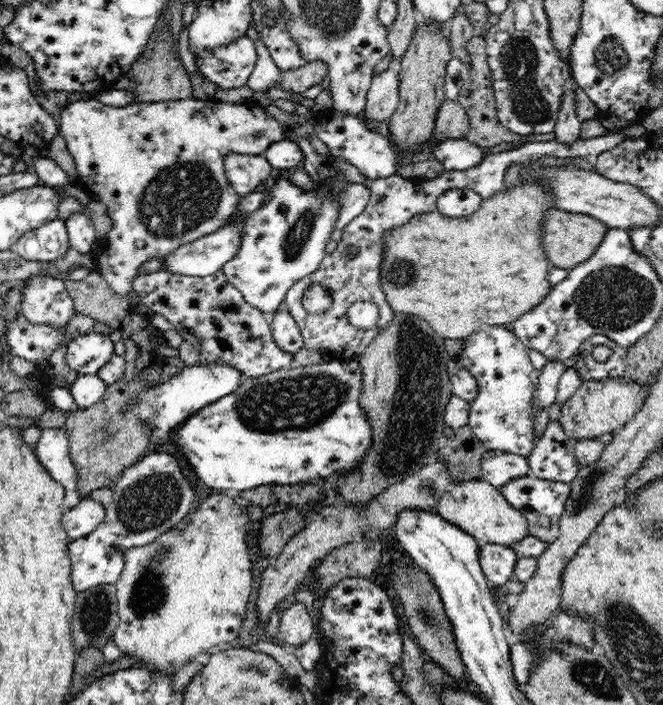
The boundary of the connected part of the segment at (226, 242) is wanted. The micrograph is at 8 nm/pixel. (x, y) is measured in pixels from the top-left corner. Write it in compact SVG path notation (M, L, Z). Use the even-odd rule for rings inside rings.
M228 223L213 234L179 246L164 257L164 271L172 275L206 277L215 274L236 256L244 224Z

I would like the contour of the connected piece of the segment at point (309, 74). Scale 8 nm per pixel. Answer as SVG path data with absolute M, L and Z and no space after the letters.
M322 61L307 62L300 68L281 71L279 85L284 91L301 94L310 86L320 84L327 72L326 63Z

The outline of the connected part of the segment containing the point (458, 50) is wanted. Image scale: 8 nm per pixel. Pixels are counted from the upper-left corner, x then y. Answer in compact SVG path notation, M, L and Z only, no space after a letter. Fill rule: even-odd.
M462 10L456 11L444 26L450 30L448 40L450 49L452 49L452 56L462 60L469 68L470 55L467 51L467 44L468 40L477 33L477 30L472 26L470 19L466 17L466 13Z

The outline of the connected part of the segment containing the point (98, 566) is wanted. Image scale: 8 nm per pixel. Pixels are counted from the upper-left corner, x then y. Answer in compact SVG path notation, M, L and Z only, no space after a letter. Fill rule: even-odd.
M171 450L152 453L129 466L112 484L113 500L105 507L104 520L88 536L73 540L68 546L76 592L84 592L98 584L114 585L123 568L122 549L154 542L191 512L196 491L182 473L182 466L186 466L184 459Z

